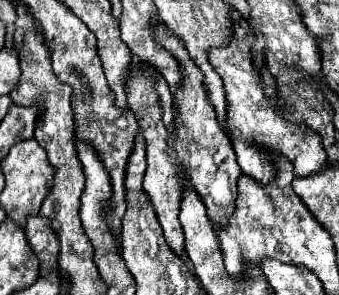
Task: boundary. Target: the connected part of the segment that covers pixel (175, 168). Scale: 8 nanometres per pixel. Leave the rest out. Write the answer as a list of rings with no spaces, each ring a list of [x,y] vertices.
[[[158,21],[154,23],[154,39],[164,45],[180,63],[180,71],[184,75],[180,89],[176,89],[172,97],[172,107],[174,111],[174,131],[166,131],[162,123],[162,107],[160,107],[160,97],[156,95],[156,83],[152,83],[150,73],[156,71],[148,61],[142,59],[132,59],[130,63],[130,75],[126,79],[126,101],[128,109],[136,115],[140,133],[146,139],[146,175],[144,175],[144,191],[150,197],[150,203],[154,205],[154,211],[158,215],[158,221],[164,229],[166,243],[170,249],[184,257],[184,233],[178,221],[178,211],[180,211],[180,195],[182,195],[182,177],[180,173],[188,173],[190,185],[196,189],[196,193],[202,197],[208,217],[214,221],[216,227],[224,227],[228,223],[228,217],[234,211],[234,201],[236,201],[236,181],[242,175],[236,155],[232,151],[232,143],[224,129],[220,127],[214,107],[208,99],[208,91],[204,87],[204,75],[202,71],[194,65],[194,61],[188,57],[186,47],[180,43],[180,39],[174,35],[174,31],[168,29],[166,23]]]

